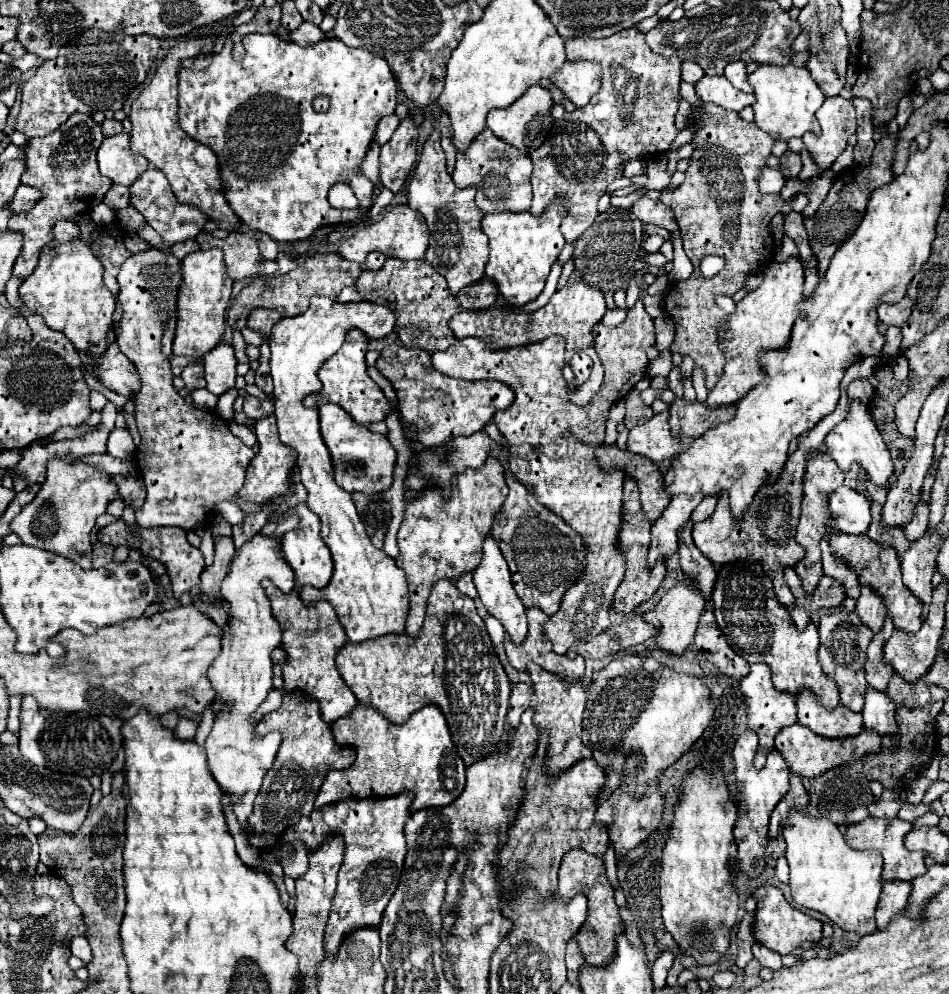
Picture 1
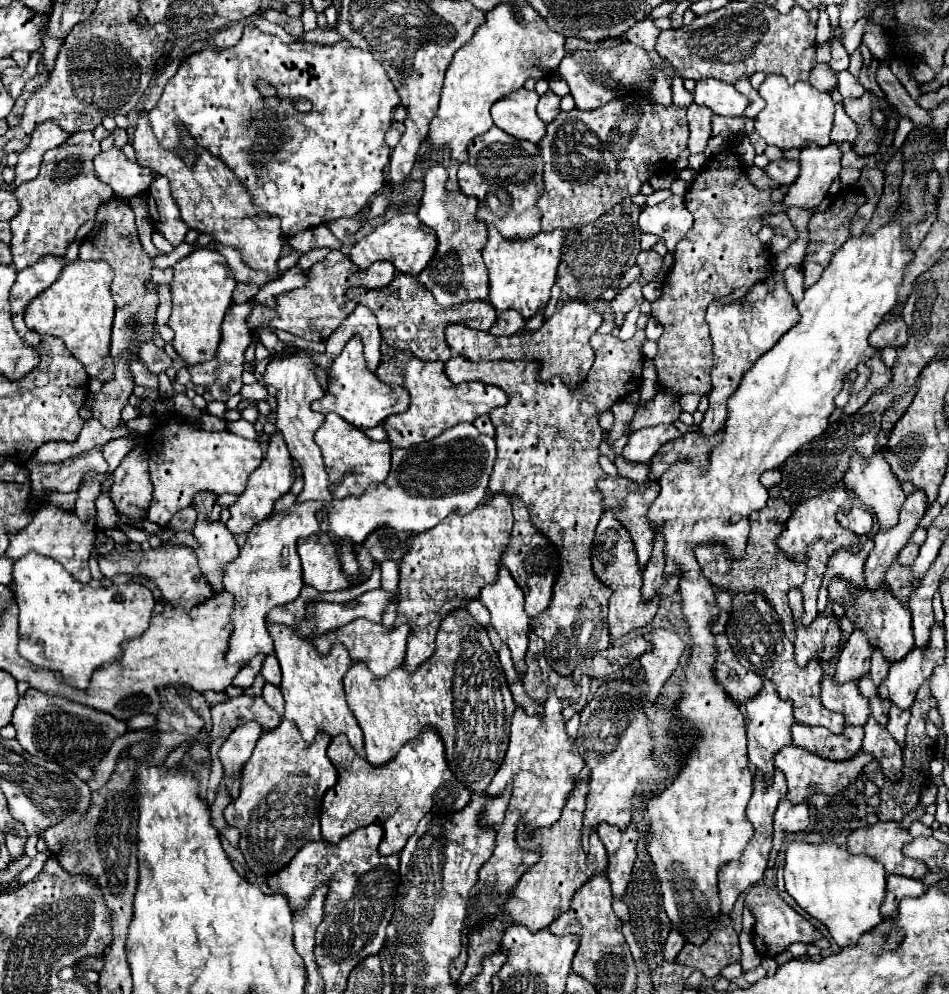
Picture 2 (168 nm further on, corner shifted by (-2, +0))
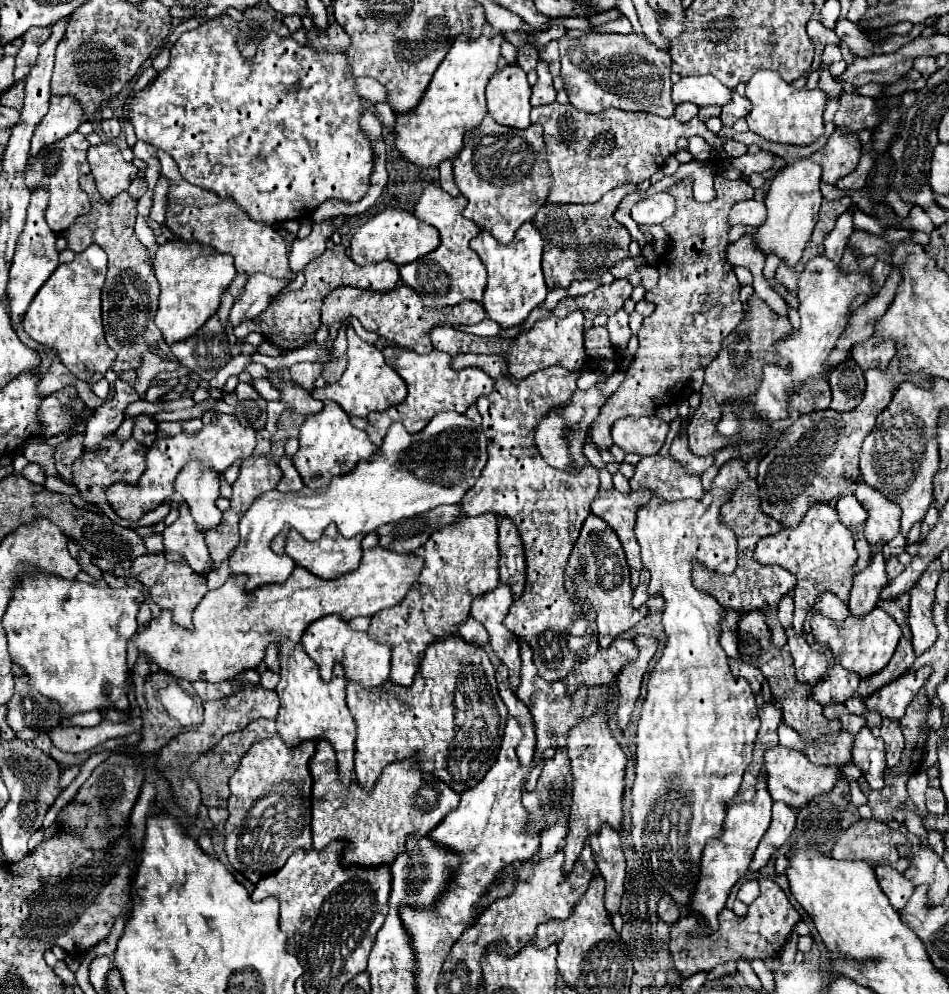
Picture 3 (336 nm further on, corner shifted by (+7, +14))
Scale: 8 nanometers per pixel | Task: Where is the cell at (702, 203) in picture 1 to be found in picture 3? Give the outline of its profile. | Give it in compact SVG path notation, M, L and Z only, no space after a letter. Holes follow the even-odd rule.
M720 176L714 178L714 186L716 186L718 196L716 196L716 200L712 200L708 204L696 202L694 196L689 196L689 191L682 184L674 185L668 189L676 199L676 212L672 218L662 222L662 228L670 236L672 248L658 262L658 272L660 272L658 284L650 292L646 292L646 300L654 302L656 310L648 318L644 318L644 322L642 322L642 328L638 332L640 346L638 346L638 352L634 356L632 366L626 370L626 380L618 388L618 394L614 394L614 398L610 398L610 402L606 402L606 406L600 410L600 416L592 424L590 438L598 450L608 450L612 446L610 428L618 418L652 416L656 412L654 406L678 404L682 389L690 380L690 374L698 368L706 368L718 356L722 340L730 332L734 332L738 328L738 324L742 322L744 314L742 314L742 304L738 300L740 282L734 276L732 266L726 262L724 252L730 244L728 242L728 212L736 202L752 198L754 188L746 180L730 182L730 180L722 180Z

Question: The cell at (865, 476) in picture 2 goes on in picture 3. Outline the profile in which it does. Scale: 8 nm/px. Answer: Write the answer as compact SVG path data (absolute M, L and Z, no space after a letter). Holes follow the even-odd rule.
M858 482L856 498L868 512L868 520L864 524L864 536L870 544L870 554L874 554L878 544L892 542L900 532L900 510L894 502L886 500L886 496L870 490L870 486Z

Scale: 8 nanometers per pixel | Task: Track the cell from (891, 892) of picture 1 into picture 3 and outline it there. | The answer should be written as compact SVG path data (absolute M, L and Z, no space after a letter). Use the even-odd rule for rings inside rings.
M886 864L874 866L874 872L876 872L876 880L878 880L882 892L886 894L886 898L890 900L894 910L900 912L906 906L906 902L910 900L910 894L914 892L912 882L902 878L902 874L898 870L894 870L892 866L886 866Z

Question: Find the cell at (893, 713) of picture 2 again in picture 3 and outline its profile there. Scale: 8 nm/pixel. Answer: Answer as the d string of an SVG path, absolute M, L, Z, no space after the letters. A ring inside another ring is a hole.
M884 718L882 728L880 728L880 738L884 740L884 746L886 746L886 764L888 764L888 768L892 768L900 762L900 754L904 750L904 736L902 736L900 724L886 722L886 718Z

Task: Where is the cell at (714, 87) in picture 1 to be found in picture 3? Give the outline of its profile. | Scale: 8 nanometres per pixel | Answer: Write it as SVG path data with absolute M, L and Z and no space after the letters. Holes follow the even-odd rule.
M690 76L690 78L680 78L678 84L672 88L672 100L674 104L684 104L692 102L698 108L702 106L724 106L732 100L732 94L718 78L714 76Z

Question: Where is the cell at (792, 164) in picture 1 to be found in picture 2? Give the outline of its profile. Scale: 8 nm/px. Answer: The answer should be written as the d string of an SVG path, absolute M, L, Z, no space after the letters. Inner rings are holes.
M785 158L773 160L773 162L769 162L765 172L769 174L769 178L779 182L781 186L789 186L799 176L799 160L785 160Z

